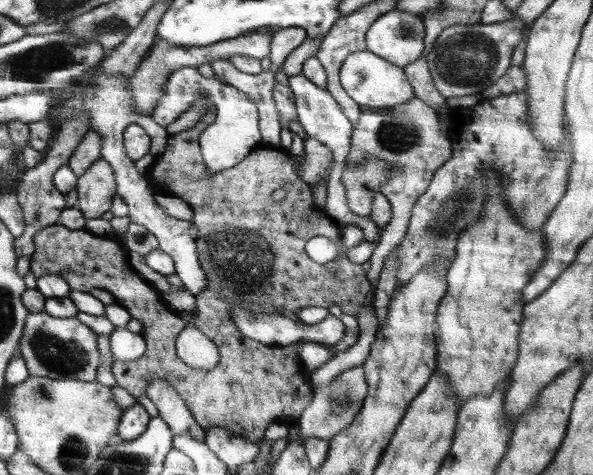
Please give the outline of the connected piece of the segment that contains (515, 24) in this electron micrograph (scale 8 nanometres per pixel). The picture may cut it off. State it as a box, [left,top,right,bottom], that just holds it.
[426,16,530,98]

